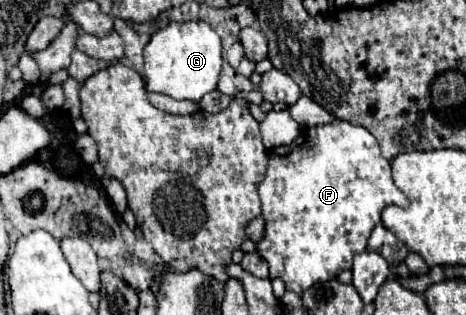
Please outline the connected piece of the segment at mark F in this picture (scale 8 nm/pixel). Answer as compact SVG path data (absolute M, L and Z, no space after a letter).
M335 119L335 121L329 123L329 125L307 127L307 129L303 129L301 137L299 137L297 141L293 141L291 145L271 149L271 151L269 151L267 175L265 175L263 183L259 185L259 197L261 197L261 203L263 203L263 219L265 219L267 227L265 227L265 237L263 237L263 241L257 243L257 253L263 255L263 259L269 263L270 279L277 277L285 279L285 287L287 287L289 291L293 291L293 293L299 293L299 295L301 295L303 291L307 291L313 283L335 279L339 271L351 269L353 255L355 255L355 253L361 253L361 251L367 247L369 235L371 235L373 227L375 227L377 223L381 223L381 211L383 211L387 205L407 207L407 197L395 187L395 183L393 183L393 179L391 179L391 163L381 155L377 139L375 139L365 127L351 125L349 121L343 121L343 119Z

